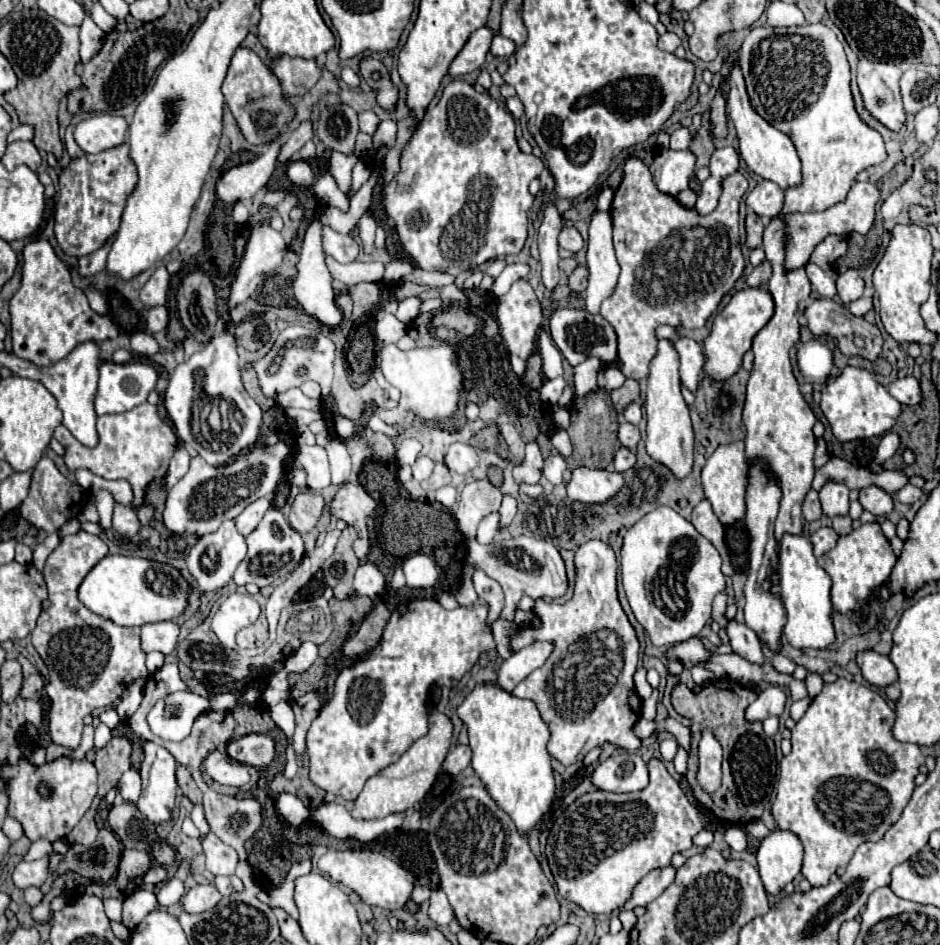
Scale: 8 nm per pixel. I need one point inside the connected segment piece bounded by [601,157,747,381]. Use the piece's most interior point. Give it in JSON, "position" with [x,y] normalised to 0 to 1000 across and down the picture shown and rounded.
{"position":[719,281]}

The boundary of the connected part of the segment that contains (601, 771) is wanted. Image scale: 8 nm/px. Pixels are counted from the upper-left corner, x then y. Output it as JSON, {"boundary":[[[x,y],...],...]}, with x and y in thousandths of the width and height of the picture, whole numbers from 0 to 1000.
{"boundary":[[[656,797],[633,812],[629,829],[639,837],[650,839],[682,837],[690,829],[688,807],[676,797]]]}

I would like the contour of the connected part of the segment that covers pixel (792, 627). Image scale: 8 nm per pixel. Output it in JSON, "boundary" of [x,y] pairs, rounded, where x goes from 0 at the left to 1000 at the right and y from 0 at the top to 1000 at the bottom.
{"boundary":[[[833,566],[831,572],[831,636],[837,647],[833,670],[846,687],[880,687],[888,680],[884,613],[869,598],[863,575],[854,566]]]}

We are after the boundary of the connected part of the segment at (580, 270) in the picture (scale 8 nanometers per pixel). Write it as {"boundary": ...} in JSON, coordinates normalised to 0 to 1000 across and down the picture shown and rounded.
{"boundary":[[[616,280],[616,283],[605,291],[605,304],[607,304],[607,308],[620,310],[620,308],[624,306],[624,293],[627,293],[624,283],[618,283],[618,280]]]}

